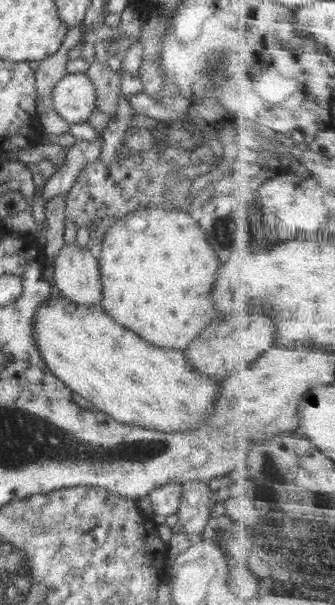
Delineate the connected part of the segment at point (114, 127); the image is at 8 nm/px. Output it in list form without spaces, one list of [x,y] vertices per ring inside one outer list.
[[[123,94],[118,95],[116,113],[107,123],[106,128],[101,132],[104,144],[101,146],[102,151],[98,158],[106,162],[106,164],[112,162],[114,159],[118,145],[122,145],[125,142],[125,132],[135,112],[126,96]]]

